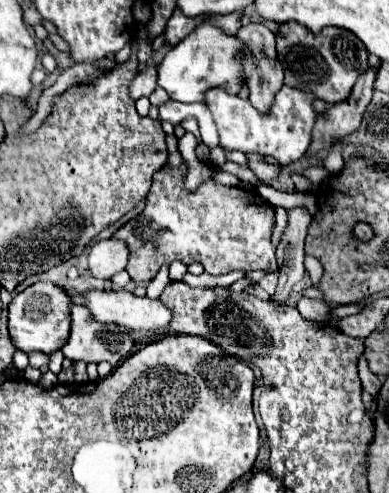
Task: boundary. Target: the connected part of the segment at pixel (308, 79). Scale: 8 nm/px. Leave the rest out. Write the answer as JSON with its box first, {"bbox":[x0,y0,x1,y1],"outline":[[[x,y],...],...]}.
{"bbox":[276,22,368,104],"outline":[[[298,22],[280,24],[280,30],[276,34],[276,48],[278,60],[284,66],[286,86],[310,90],[328,104],[346,100],[356,78],[368,68],[366,46],[362,46],[362,42],[358,42],[358,38],[352,32],[334,26],[324,28],[316,36]]]}

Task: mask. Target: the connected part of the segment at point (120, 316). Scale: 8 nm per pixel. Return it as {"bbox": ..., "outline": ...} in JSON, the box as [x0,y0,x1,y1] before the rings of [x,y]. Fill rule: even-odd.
{"bbox":[84,290,170,330],"outline":[[[88,290],[84,306],[96,322],[118,324],[130,330],[158,330],[170,322],[170,310],[158,300],[138,298],[128,290]]]}

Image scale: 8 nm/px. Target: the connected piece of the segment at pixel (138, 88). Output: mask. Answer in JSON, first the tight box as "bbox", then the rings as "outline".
{"bbox":[130,62,156,100],"outline":[[[154,62],[146,64],[146,68],[142,72],[138,72],[138,76],[130,82],[130,96],[134,100],[138,100],[140,96],[150,96],[156,88],[154,82]]]}

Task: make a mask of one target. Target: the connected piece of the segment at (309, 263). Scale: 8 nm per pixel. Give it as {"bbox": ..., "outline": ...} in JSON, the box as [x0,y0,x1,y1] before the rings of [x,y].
{"bbox":[304,255,322,284],"outline":[[[305,255],[304,266],[307,272],[310,272],[310,276],[312,276],[312,282],[316,284],[318,280],[320,280],[320,276],[322,276],[322,265],[321,263],[314,257]]]}

